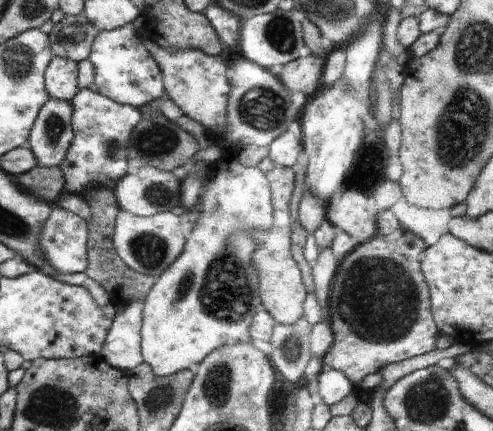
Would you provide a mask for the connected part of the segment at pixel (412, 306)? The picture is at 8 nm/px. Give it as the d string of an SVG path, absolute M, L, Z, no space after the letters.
M410 232L360 243L339 264L327 308L333 344L323 357L324 368L337 369L357 388L365 376L385 365L437 349L439 331L431 314L429 289L421 275L426 245Z

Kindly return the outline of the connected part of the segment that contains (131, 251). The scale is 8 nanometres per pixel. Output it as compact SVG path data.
M122 210L115 221L116 252L131 271L158 278L183 252L186 236L183 235L179 224L180 216L176 216L170 211L142 217Z

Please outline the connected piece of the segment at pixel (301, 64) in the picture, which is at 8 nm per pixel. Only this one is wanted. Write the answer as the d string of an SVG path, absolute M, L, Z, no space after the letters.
M311 53L287 63L278 78L287 90L312 96L322 87L320 81L324 68L325 59Z

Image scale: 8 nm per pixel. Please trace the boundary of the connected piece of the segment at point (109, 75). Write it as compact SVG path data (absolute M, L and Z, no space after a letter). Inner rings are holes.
M132 25L98 31L90 62L96 72L94 90L122 105L140 109L165 96L159 64L151 56Z

